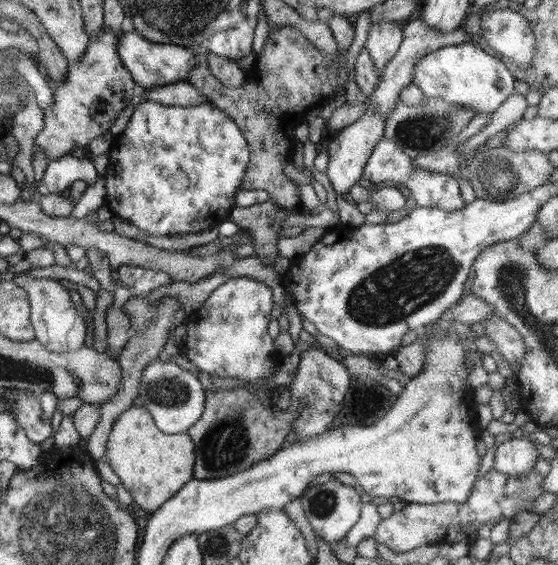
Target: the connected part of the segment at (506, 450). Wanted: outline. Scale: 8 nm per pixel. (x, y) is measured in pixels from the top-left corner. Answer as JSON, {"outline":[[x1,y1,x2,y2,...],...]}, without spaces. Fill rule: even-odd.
{"outline":[[525,437,512,438,496,448,493,469,508,476,526,476,534,471,539,448]]}

